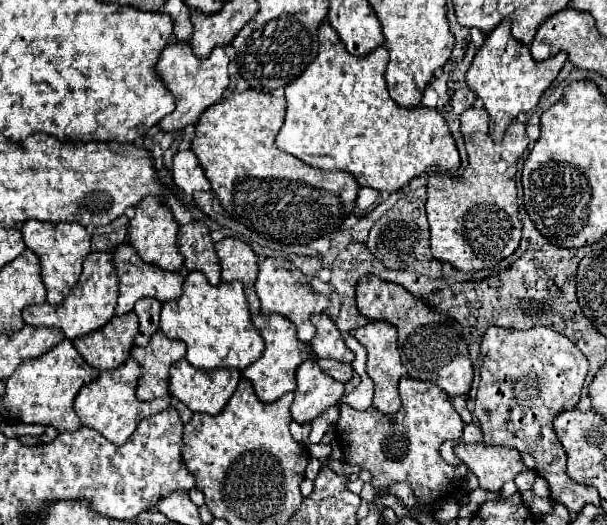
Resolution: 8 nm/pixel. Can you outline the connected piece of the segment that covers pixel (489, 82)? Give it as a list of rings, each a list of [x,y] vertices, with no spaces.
[[[505,19],[487,35],[483,47],[473,57],[473,63],[465,75],[465,83],[483,101],[483,107],[489,113],[489,135],[493,141],[499,141],[503,137],[511,119],[515,119],[519,113],[531,111],[539,103],[543,91],[553,83],[565,59],[567,55],[561,51],[551,59],[535,61],[529,55],[529,49],[523,43],[515,41],[511,35],[511,21]]]

